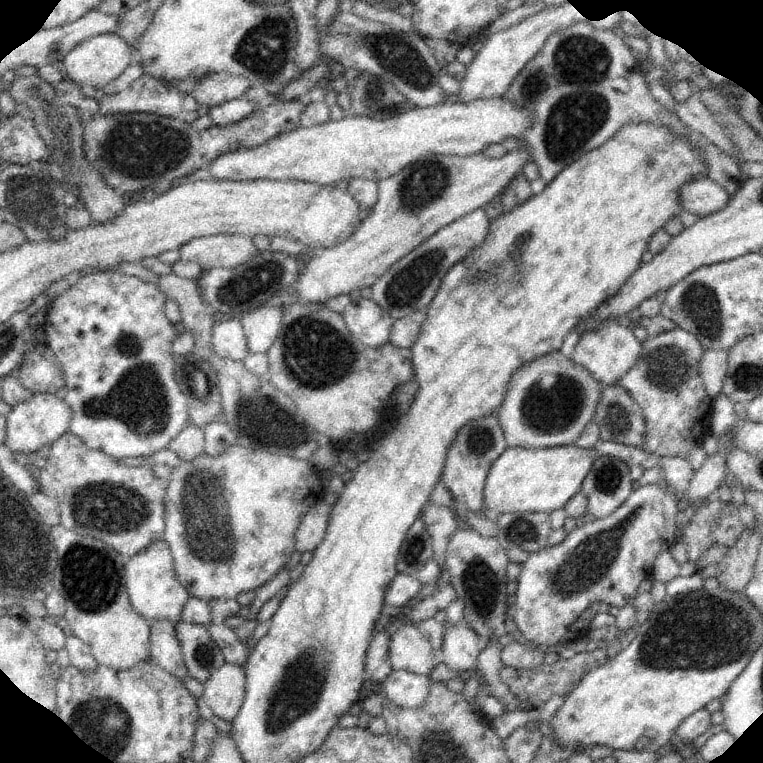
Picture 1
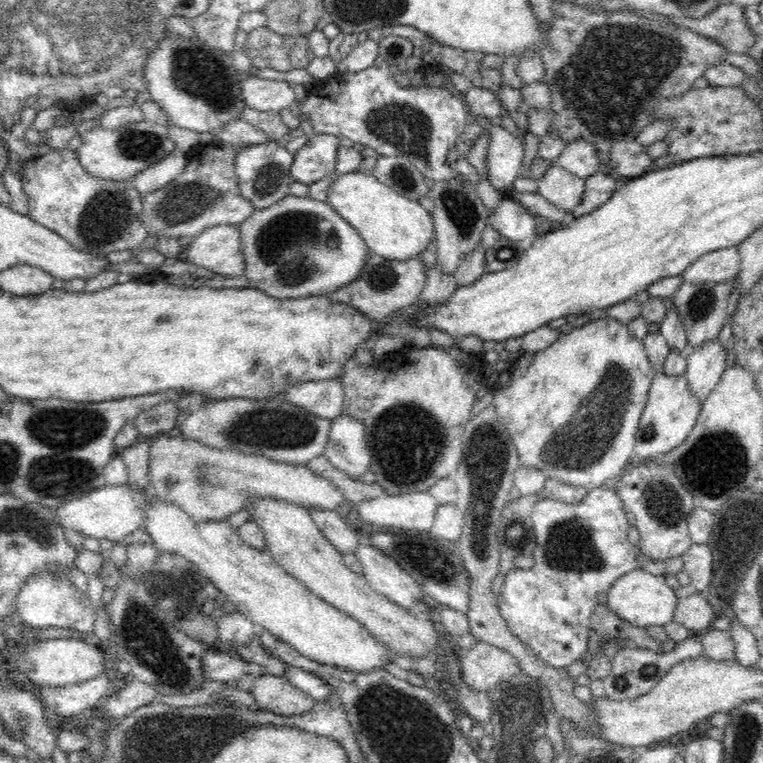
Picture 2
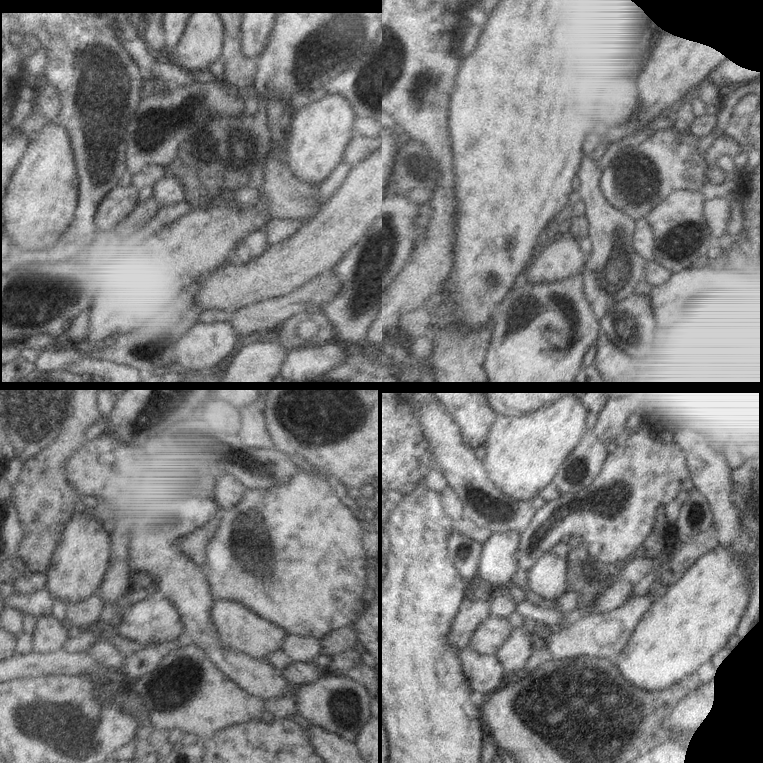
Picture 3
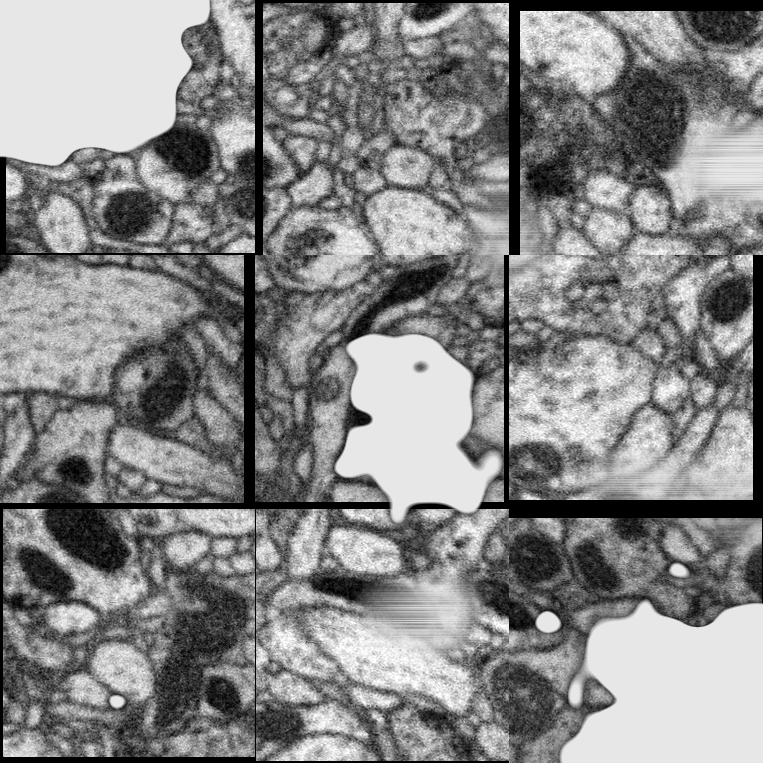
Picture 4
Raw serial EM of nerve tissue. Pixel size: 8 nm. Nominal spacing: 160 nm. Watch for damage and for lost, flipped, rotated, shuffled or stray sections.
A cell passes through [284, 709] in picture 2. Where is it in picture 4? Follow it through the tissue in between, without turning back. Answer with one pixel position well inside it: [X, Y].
[286, 687]

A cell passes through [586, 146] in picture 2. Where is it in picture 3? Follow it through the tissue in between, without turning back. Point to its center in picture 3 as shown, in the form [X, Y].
[512, 655]

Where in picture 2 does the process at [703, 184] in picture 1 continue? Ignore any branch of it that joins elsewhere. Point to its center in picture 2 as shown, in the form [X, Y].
[24, 280]

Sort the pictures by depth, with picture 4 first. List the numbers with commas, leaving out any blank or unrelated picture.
4, 3, 2, 1

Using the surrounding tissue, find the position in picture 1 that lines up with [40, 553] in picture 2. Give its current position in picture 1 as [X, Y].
[486, 20]

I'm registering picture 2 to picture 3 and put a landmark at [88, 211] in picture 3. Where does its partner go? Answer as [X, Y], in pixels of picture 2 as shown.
[302, 720]

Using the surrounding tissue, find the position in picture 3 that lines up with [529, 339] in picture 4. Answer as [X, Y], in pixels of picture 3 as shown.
[366, 554]

